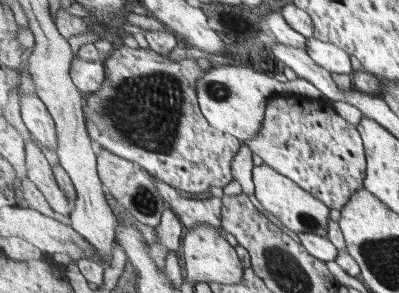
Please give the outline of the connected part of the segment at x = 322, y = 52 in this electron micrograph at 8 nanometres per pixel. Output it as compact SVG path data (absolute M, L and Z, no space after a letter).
M315 37L308 38L308 44L304 51L309 52L309 55L325 69L332 73L352 75L353 61L344 49L333 43L327 43Z

